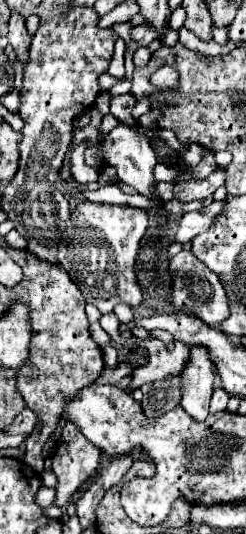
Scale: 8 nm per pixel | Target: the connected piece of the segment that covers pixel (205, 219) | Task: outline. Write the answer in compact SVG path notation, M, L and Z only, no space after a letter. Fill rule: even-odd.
M225 200L213 202L213 204L209 204L209 206L207 206L205 210L201 210L201 212L187 212L187 214L183 214L183 218L181 218L181 222L179 222L179 230L177 230L175 240L177 240L177 242L189 242L189 240L195 238L197 234L209 230L209 228L211 228L211 222L215 220L215 216L221 214L223 206L225 206Z

